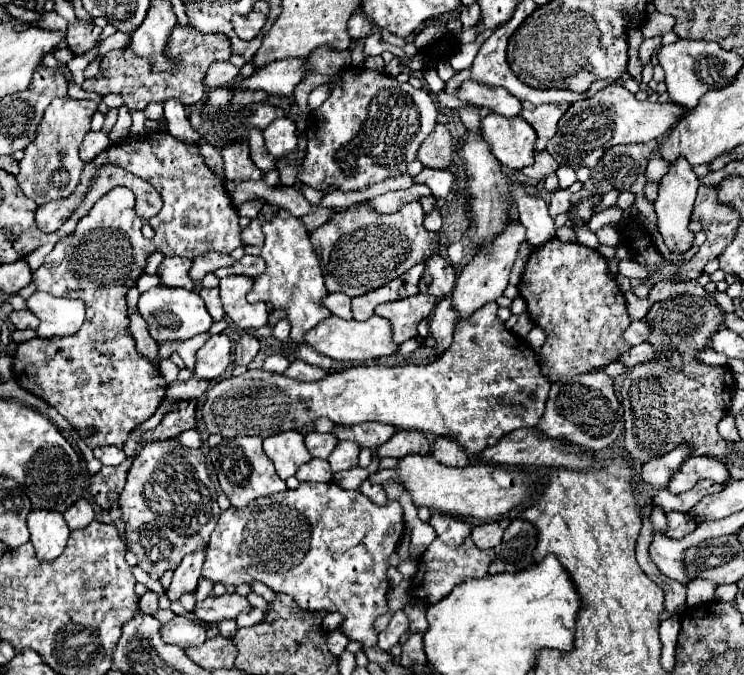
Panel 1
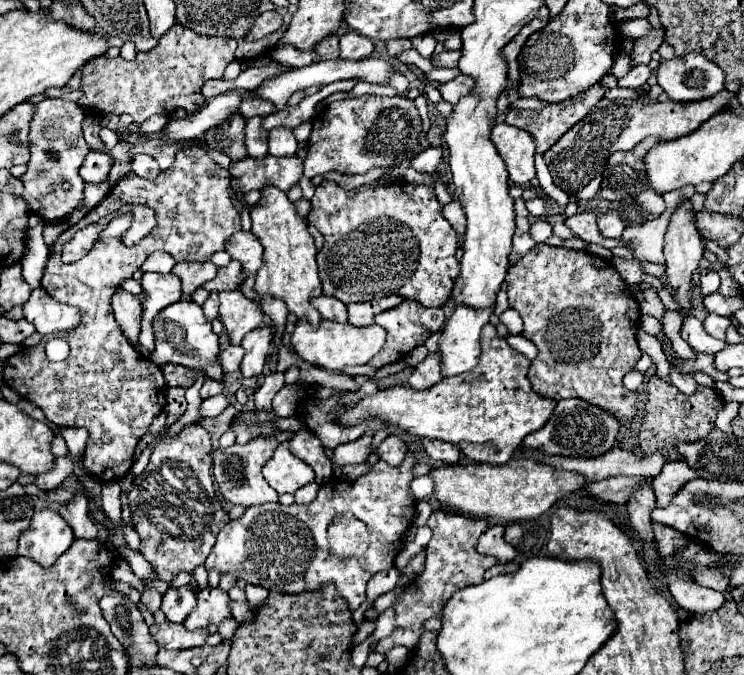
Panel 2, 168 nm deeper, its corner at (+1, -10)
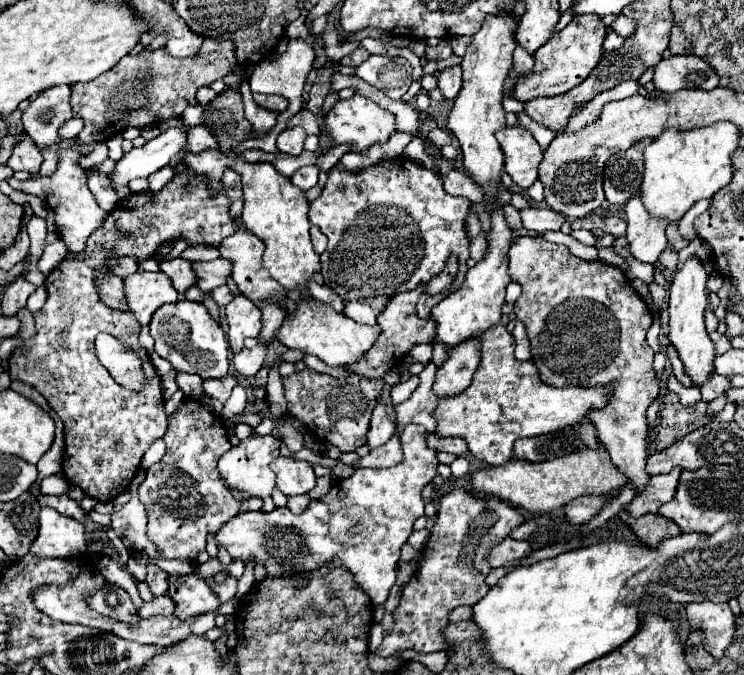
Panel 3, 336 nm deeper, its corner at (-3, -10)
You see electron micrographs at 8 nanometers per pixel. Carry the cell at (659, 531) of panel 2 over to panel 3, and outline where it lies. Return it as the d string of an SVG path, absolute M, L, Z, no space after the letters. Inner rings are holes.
M621 511L619 517L633 529L633 533L643 543L647 543L651 547L657 547L665 537L675 537L681 533L681 529L673 521L669 521L657 513L647 513L641 517L629 517L627 511Z

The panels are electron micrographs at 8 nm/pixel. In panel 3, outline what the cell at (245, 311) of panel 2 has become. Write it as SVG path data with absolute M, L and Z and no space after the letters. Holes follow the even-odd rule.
M229 276L227 286L233 291L233 301L227 303L225 315L227 315L227 325L229 325L229 345L233 353L239 353L243 347L243 341L247 337L257 337L261 331L261 309L249 301L241 291L237 289L233 279Z

